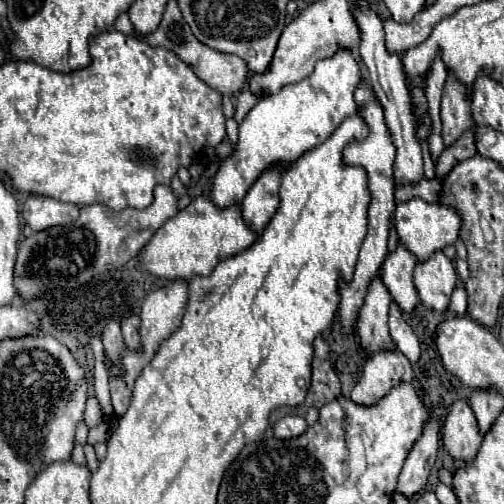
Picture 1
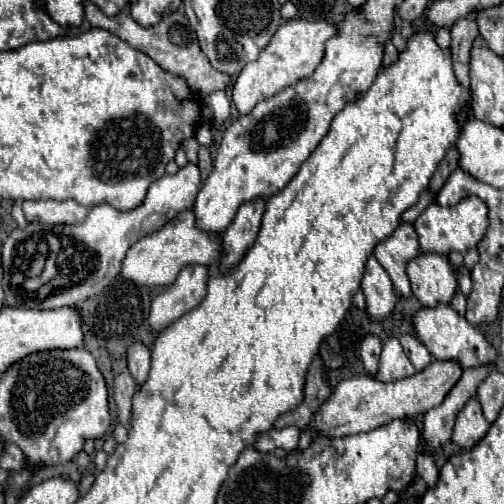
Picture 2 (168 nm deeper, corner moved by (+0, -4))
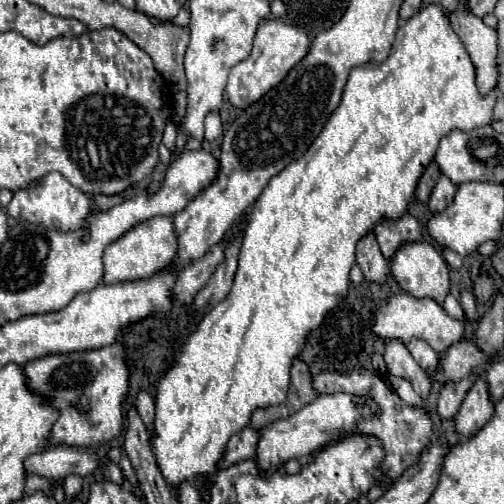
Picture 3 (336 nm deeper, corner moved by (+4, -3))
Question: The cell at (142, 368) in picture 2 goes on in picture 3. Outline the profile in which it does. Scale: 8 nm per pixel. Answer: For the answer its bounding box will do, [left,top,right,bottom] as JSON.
[136,389,154,429]

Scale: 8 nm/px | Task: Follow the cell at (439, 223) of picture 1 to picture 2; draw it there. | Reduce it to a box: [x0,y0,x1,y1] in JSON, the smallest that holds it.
[414,196,488,254]

